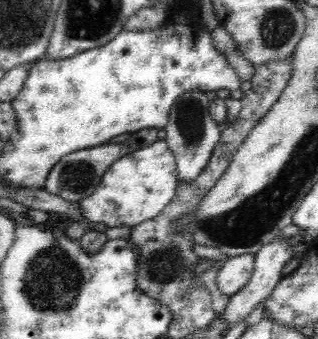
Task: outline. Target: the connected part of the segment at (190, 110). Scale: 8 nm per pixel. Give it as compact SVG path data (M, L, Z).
M196 89L190 91L189 94L183 98L173 101L169 115L167 115L167 125L164 129L166 131L166 142L169 150L173 152L176 168L178 171L178 180L181 182L193 182L203 171L215 143L217 143L221 127L213 120L209 113L210 99L207 98L205 92L197 91Z

